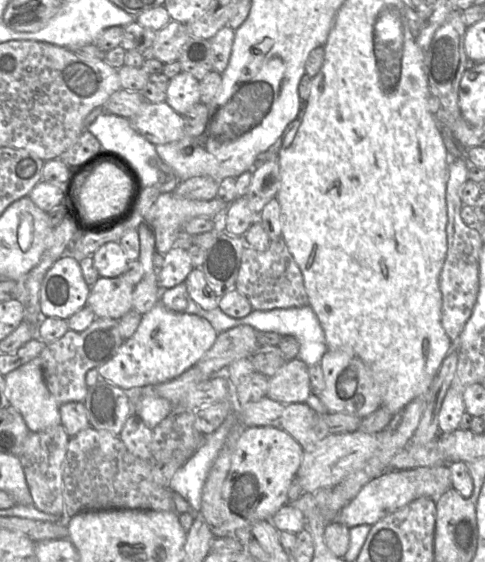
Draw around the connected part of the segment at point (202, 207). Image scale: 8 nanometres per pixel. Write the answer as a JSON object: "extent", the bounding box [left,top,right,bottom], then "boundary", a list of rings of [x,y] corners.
{"extent":[143,192,229,254],"boundary":[[[162,192],[149,211],[143,216],[155,234],[157,253],[166,254],[174,247],[183,226],[195,217],[213,218],[229,204],[214,198],[209,201],[181,198],[174,192]]]}

